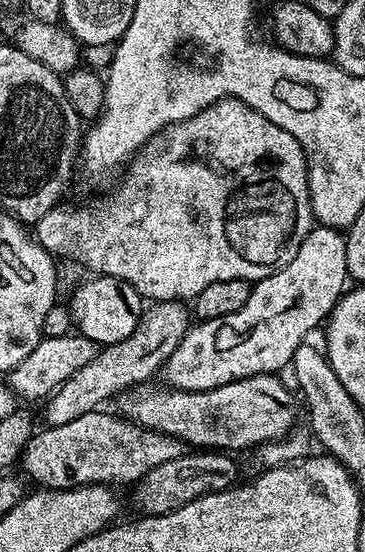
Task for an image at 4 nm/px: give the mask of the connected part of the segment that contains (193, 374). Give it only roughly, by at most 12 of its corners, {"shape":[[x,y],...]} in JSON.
{"shape":[[312,227],[237,314],[161,369],[200,392],[282,373],[348,287],[346,235]]}

